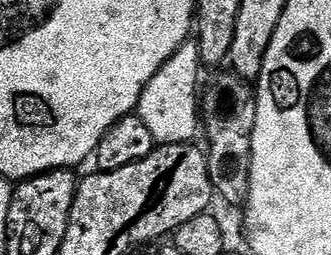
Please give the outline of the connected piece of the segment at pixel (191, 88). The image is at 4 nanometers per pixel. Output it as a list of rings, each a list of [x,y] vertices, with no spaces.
[[[184,43],[157,69],[142,88],[135,110],[154,143],[184,144],[192,141],[199,130],[197,89],[201,72],[200,57],[190,43]]]

